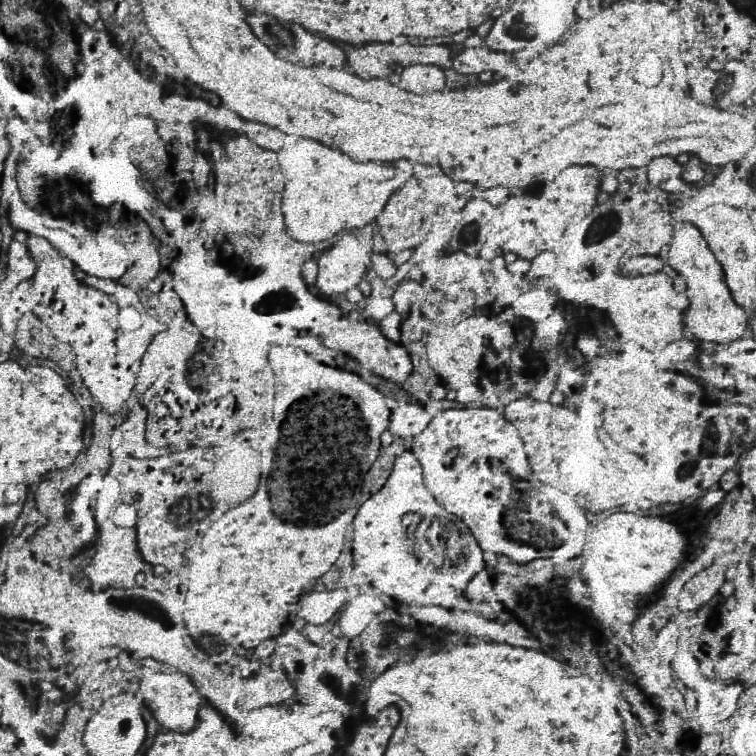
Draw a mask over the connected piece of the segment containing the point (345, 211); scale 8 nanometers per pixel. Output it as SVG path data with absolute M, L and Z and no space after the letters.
M308 138L282 146L278 150L278 162L286 178L282 196L286 228L296 240L304 242L320 242L340 230L372 222L384 208L388 196L400 190L412 176L414 166L412 160L404 158L396 162L360 162Z

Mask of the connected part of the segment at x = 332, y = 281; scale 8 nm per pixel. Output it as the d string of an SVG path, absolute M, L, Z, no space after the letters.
M346 234L320 256L318 290L326 296L346 294L364 280L366 270L368 266L362 258L362 244L358 238Z

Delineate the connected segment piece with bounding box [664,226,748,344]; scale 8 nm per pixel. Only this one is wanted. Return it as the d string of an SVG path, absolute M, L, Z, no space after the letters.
M680 226L672 234L672 242L666 248L664 254L666 262L674 266L674 270L686 280L686 296L688 296L688 308L684 310L684 328L690 330L690 334L696 340L714 342L714 344L728 344L732 340L738 340L746 332L746 318L748 312L732 302L730 292L722 280L720 268L714 260L714 254L698 234L694 226Z

